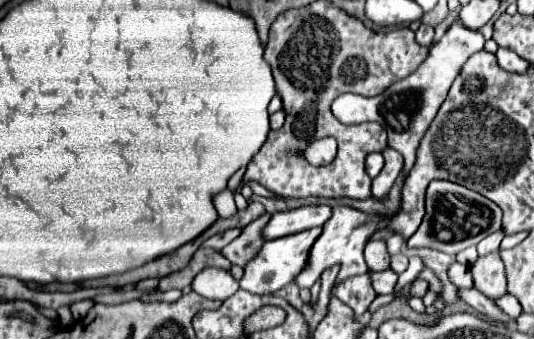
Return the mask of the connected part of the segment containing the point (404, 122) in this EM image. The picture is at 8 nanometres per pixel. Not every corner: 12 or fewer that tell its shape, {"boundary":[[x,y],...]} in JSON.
{"boundary":[[458,20],[408,78],[340,94],[342,124],[378,122],[404,176],[466,56],[484,36]]}

